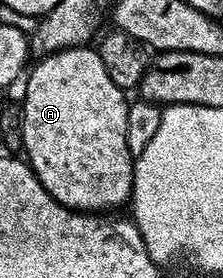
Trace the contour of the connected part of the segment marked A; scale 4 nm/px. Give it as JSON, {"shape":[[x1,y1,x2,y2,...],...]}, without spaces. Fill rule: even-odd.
{"shape":[[93,47,64,49,42,56,38,61,41,62,28,70,24,82,25,105,20,106,21,143,29,168,41,180,46,191,68,209,120,210,117,208,133,196,135,164,135,158,130,155,127,147,127,111,130,102,125,101,126,90,111,83,111,75,107,75,103,59,99,59]]}

